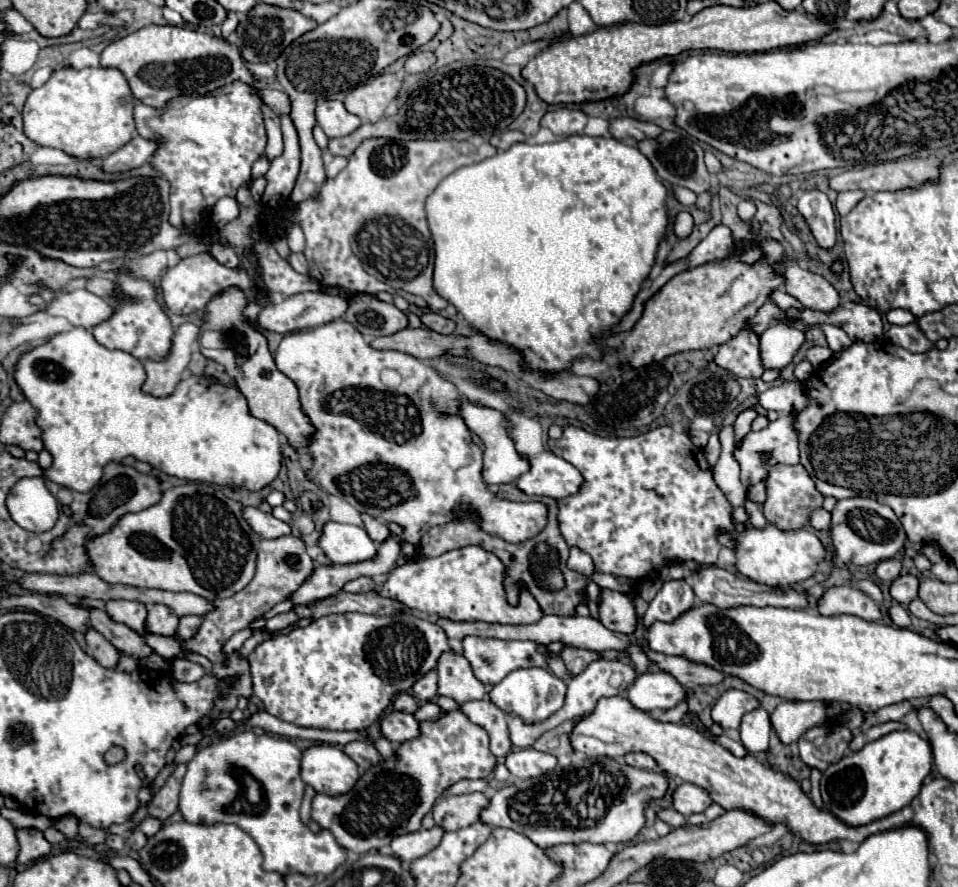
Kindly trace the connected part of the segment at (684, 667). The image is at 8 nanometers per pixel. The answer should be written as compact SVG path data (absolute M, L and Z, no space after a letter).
M640 641L640 649L644 649L644 653L648 653L648 659L664 673L670 673L672 677L676 677L676 681L680 681L680 685L684 687L692 687L692 685L714 685L720 683L726 675L706 667L706 665L698 665L692 663L684 657L672 657L672 655L664 655L664 653L656 653L652 649L648 649L648 641Z

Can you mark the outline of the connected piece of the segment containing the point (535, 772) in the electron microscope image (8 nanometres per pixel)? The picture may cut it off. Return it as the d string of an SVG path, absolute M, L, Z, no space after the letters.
M532 747L518 749L506 755L506 767L514 777L538 777L556 767L556 757L544 751L536 751Z

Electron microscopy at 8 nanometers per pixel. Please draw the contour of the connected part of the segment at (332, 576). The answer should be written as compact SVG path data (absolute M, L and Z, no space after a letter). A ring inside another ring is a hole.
M344 319L330 321L316 329L288 333L280 341L274 361L277 368L284 371L284 375L298 387L302 409L316 427L316 435L312 437L308 451L312 455L312 473L320 477L324 489L344 499L358 511L380 517L380 521L394 521L404 529L402 535L393 535L380 544L372 561L360 561L360 565L316 565L316 573L312 573L312 577L308 577L308 581L304 581L304 585L300 585L300 589L290 595L294 603L310 605L312 601L336 595L350 579L388 573L402 553L400 541L416 545L432 525L456 521L464 513L476 515L478 523L488 535L502 537L508 543L522 543L532 539L546 527L548 507L544 503L518 503L490 493L482 479L482 451L472 443L470 431L458 415L462 397L452 383L436 375L436 371L424 361L400 351L372 349L364 337ZM388 369L400 375L400 383L394 387L382 383L382 373ZM442 413L450 415L442 419Z

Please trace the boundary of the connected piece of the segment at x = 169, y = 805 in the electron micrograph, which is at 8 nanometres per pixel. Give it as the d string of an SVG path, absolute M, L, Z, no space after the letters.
M176 765L166 783L152 795L148 801L148 815L160 821L168 819L178 809L178 793L182 785L182 777L186 773L186 765Z

